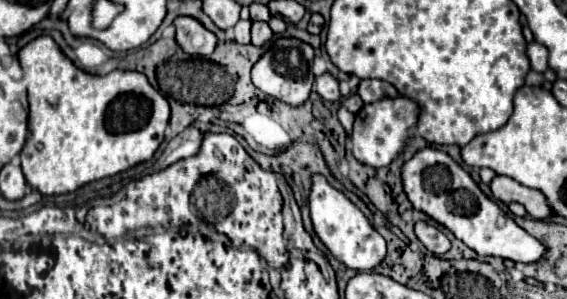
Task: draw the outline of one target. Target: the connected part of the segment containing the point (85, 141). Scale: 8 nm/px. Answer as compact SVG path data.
M42 35L24 45L18 53L24 81L28 85L28 141L20 153L22 171L28 185L42 195L70 193L90 181L116 175L140 161L152 159L170 119L170 105L150 81L138 71L110 71L108 75L90 75L78 69L56 45L50 35Z

